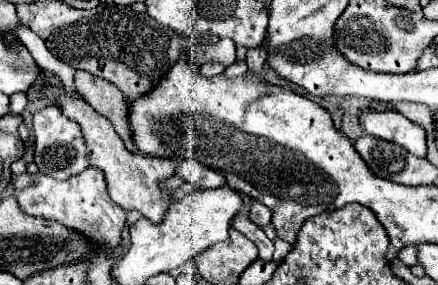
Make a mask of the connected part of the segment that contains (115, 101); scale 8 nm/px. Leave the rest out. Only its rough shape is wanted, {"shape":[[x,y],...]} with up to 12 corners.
{"shape":[[76,71],[76,91],[116,129],[130,151],[128,103],[108,79]]}

